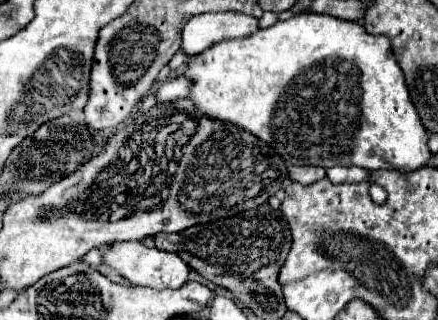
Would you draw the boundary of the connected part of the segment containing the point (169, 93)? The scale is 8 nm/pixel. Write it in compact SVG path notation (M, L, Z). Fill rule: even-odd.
M179 75L171 81L165 81L163 83L163 89L159 89L159 103L165 103L165 101L175 101L177 97L187 97L189 95L189 79Z

